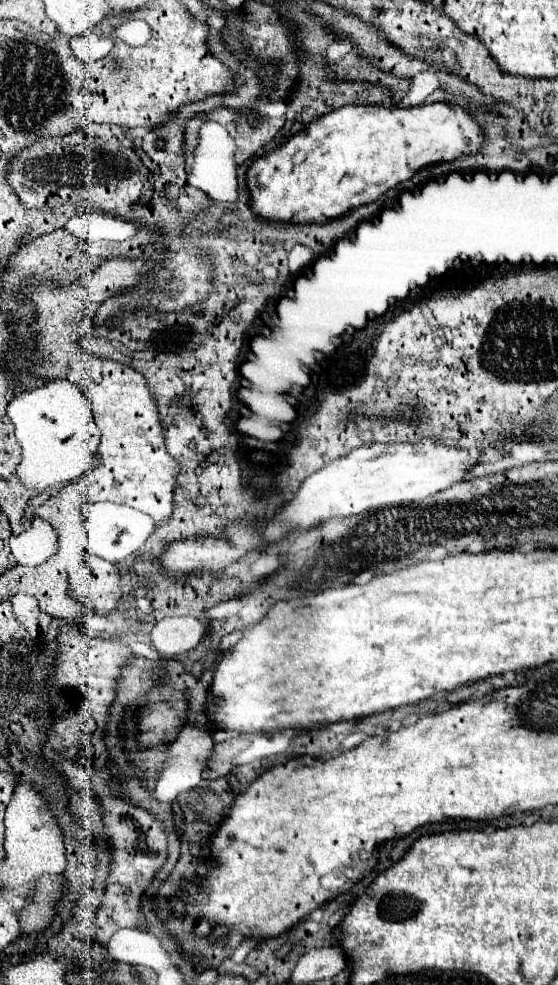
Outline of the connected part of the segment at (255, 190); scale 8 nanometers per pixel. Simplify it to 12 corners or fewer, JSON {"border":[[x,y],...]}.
{"border":[[450,102],[348,104],[248,168],[266,220],[328,222],[476,154]]}

